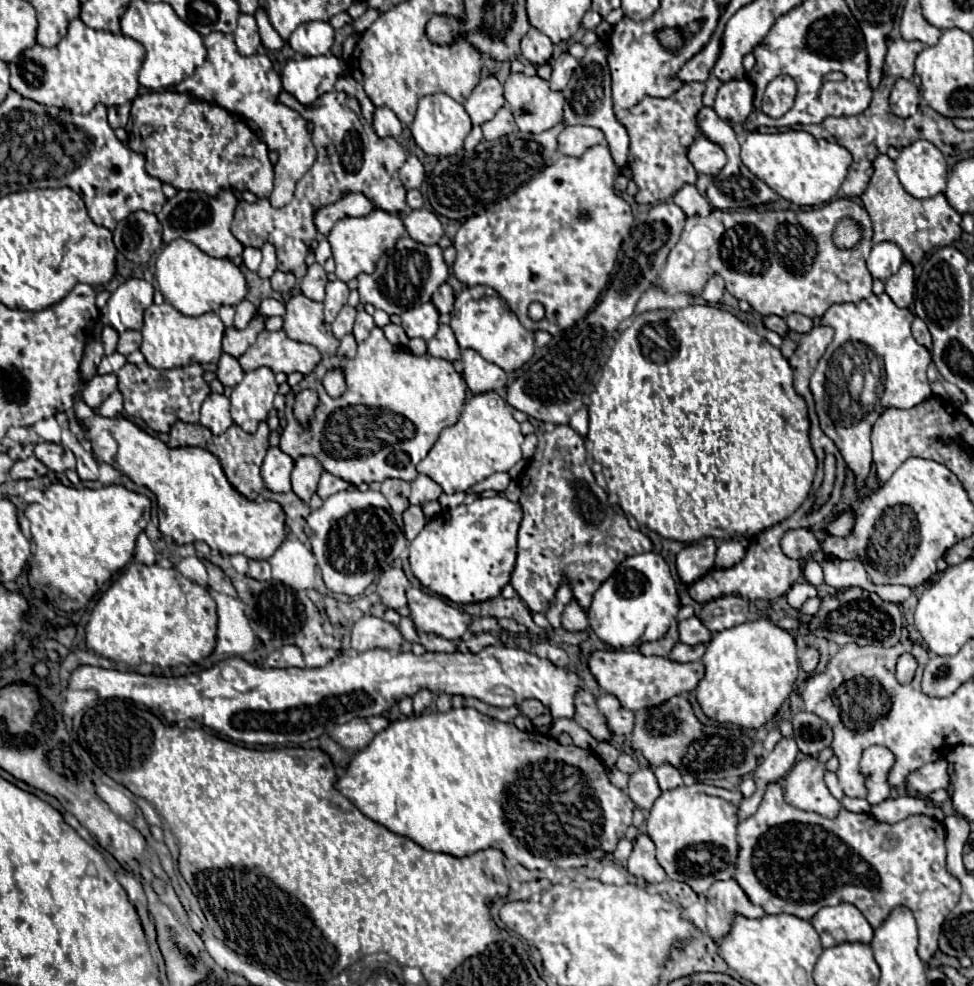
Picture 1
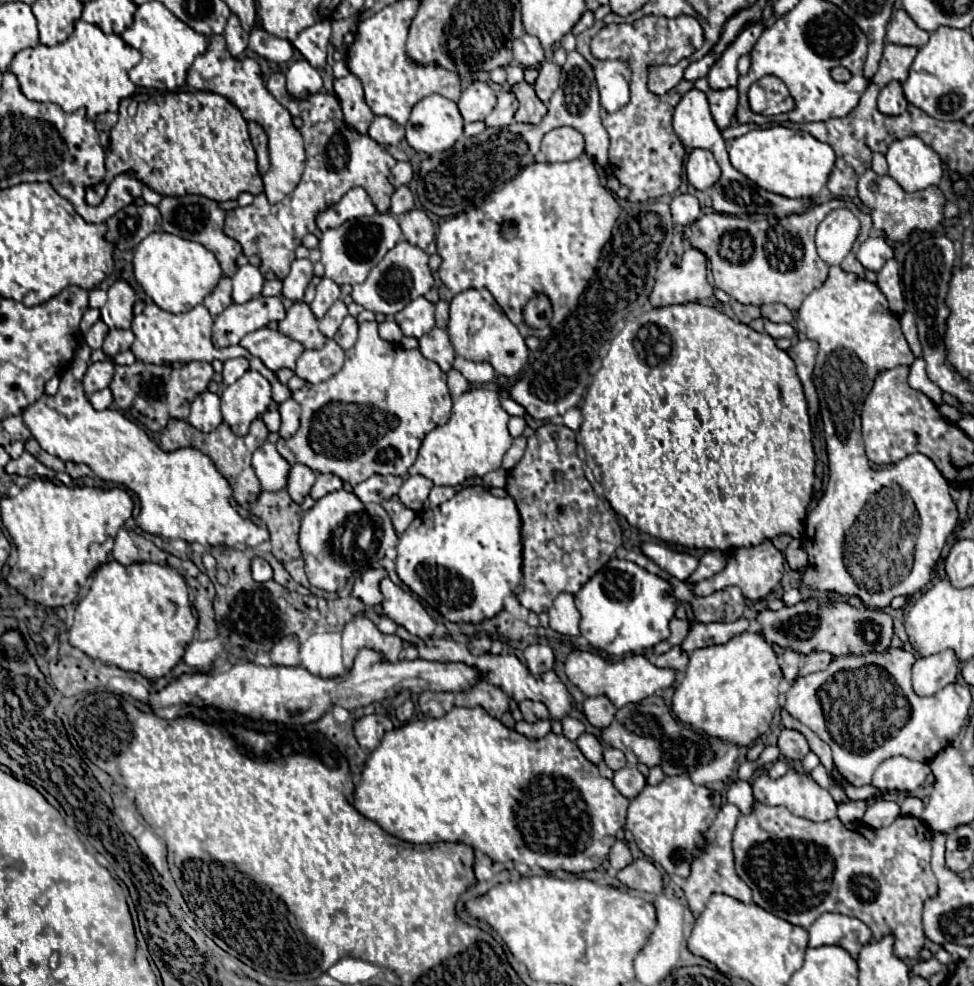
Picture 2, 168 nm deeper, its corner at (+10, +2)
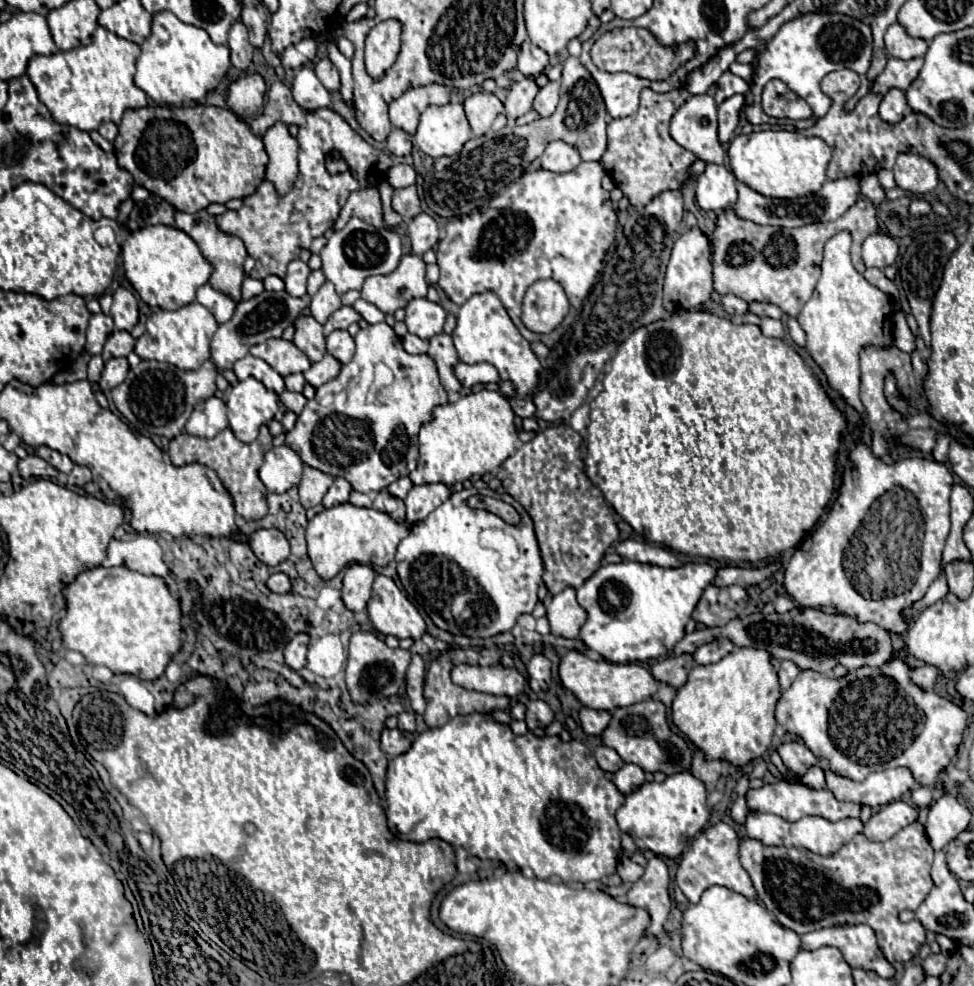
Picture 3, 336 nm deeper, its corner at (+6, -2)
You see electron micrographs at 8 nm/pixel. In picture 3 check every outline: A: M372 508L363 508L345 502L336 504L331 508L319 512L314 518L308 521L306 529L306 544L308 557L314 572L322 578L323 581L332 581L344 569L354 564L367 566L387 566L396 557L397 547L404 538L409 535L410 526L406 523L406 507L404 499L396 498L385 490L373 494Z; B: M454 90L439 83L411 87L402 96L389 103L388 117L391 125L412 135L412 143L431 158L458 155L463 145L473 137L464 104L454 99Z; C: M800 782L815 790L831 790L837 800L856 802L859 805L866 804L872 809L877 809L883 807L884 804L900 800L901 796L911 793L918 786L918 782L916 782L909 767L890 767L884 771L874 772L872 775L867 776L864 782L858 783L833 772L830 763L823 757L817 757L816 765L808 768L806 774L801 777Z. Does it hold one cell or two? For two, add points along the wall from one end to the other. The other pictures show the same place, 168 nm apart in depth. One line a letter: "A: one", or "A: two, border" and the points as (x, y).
A: two, border (372, 507), (385, 511), (397, 522), (405, 523)
B: two, border (454, 99), (444, 104), (431, 104), (419, 116), (418, 124), (412, 135)
C: two, border (816, 764), (823, 773), (826, 788)

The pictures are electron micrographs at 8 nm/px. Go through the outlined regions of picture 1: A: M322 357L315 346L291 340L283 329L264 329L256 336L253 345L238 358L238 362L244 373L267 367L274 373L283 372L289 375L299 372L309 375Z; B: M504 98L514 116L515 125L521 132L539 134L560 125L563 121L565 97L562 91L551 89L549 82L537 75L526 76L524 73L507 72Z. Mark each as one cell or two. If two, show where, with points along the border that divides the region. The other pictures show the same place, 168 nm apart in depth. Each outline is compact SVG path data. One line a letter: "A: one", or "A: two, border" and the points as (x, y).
A: one
B: one

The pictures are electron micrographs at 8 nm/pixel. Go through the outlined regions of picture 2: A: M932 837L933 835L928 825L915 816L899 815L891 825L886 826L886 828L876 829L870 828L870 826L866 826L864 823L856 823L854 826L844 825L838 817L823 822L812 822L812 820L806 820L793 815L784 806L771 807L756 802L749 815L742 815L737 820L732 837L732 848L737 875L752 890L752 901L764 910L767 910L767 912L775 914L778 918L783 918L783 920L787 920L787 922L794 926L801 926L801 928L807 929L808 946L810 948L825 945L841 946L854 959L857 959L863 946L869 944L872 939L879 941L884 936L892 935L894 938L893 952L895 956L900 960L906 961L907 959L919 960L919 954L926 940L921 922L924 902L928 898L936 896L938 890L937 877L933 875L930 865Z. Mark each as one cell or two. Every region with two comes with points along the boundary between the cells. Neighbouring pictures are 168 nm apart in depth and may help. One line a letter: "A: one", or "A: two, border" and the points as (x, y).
A: two, border (807, 929), (820, 915), (831, 911), (860, 919), (869, 928), (872, 938)

